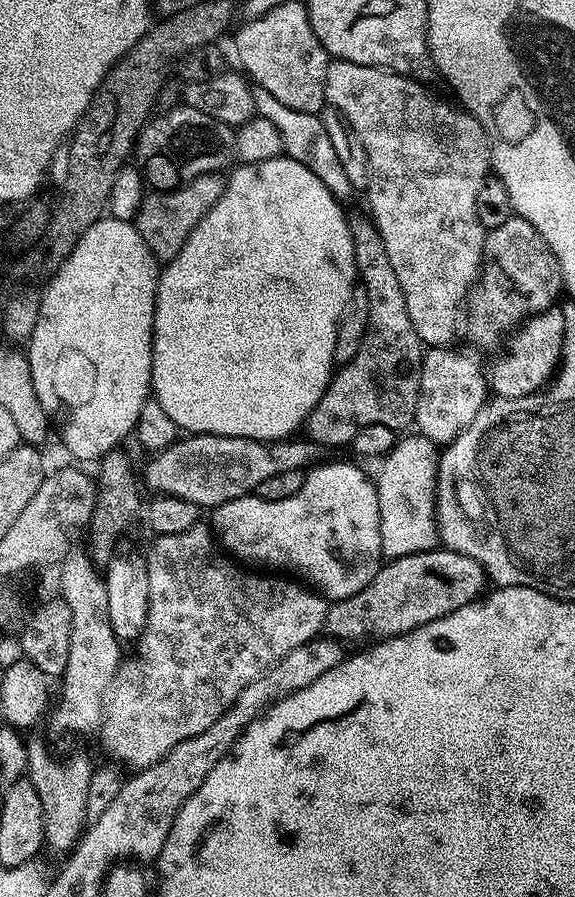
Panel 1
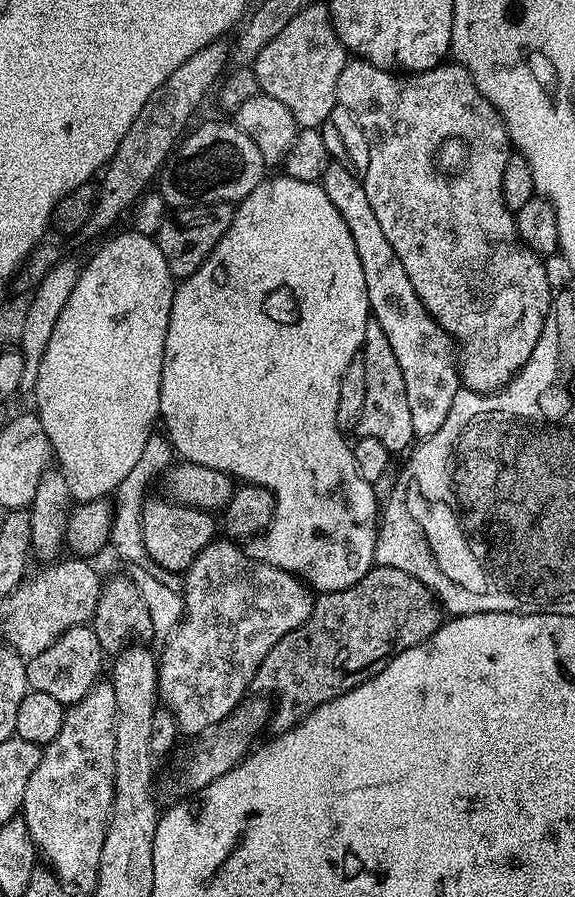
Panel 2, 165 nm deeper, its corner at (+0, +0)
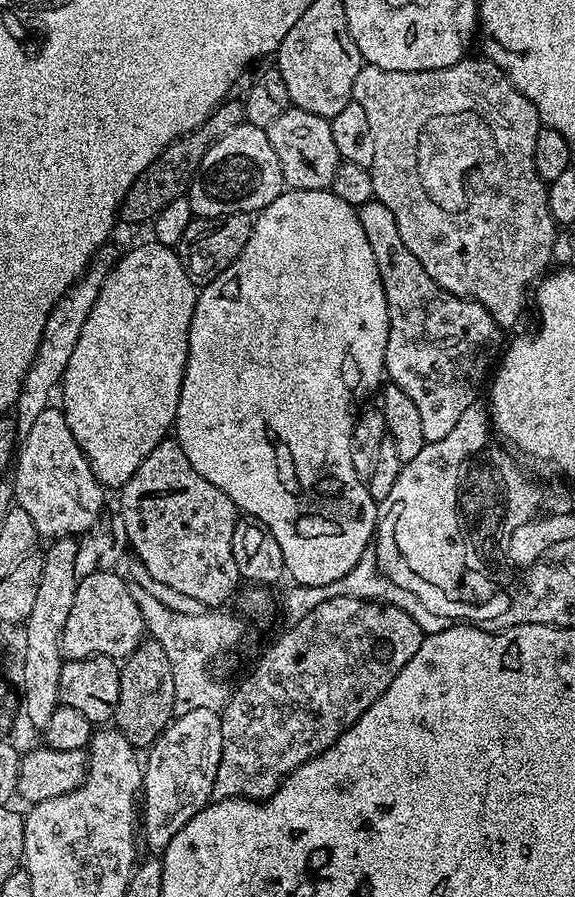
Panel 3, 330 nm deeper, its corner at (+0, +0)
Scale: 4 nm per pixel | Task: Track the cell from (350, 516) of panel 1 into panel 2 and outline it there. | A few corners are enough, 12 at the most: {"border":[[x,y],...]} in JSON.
{"border":[[261,180],[179,281],[160,420],[276,496],[252,560],[374,566],[338,386],[370,319],[316,182]]}

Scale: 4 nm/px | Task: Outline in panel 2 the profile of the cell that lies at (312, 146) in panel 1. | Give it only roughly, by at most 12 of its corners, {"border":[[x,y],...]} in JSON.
{"border":[[329,162],[371,319],[402,366],[415,437],[462,386],[457,345],[414,294],[363,179]]}

